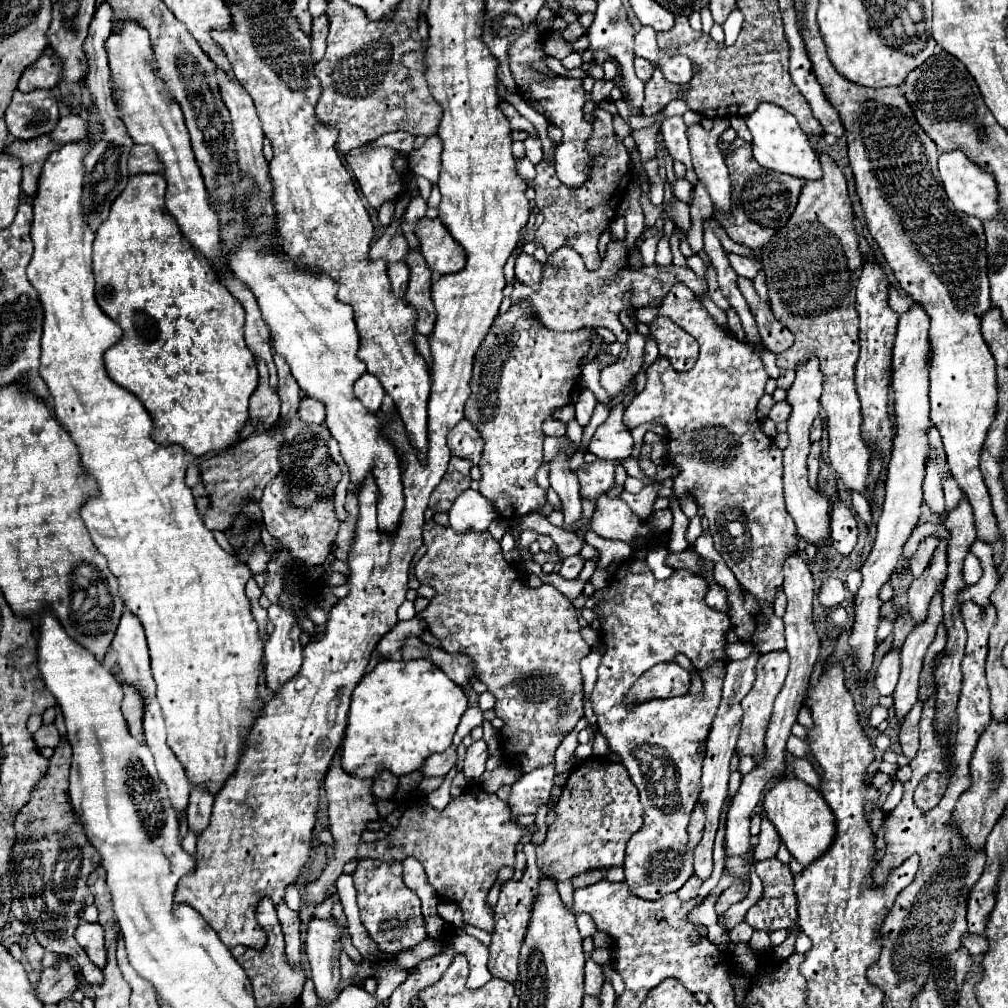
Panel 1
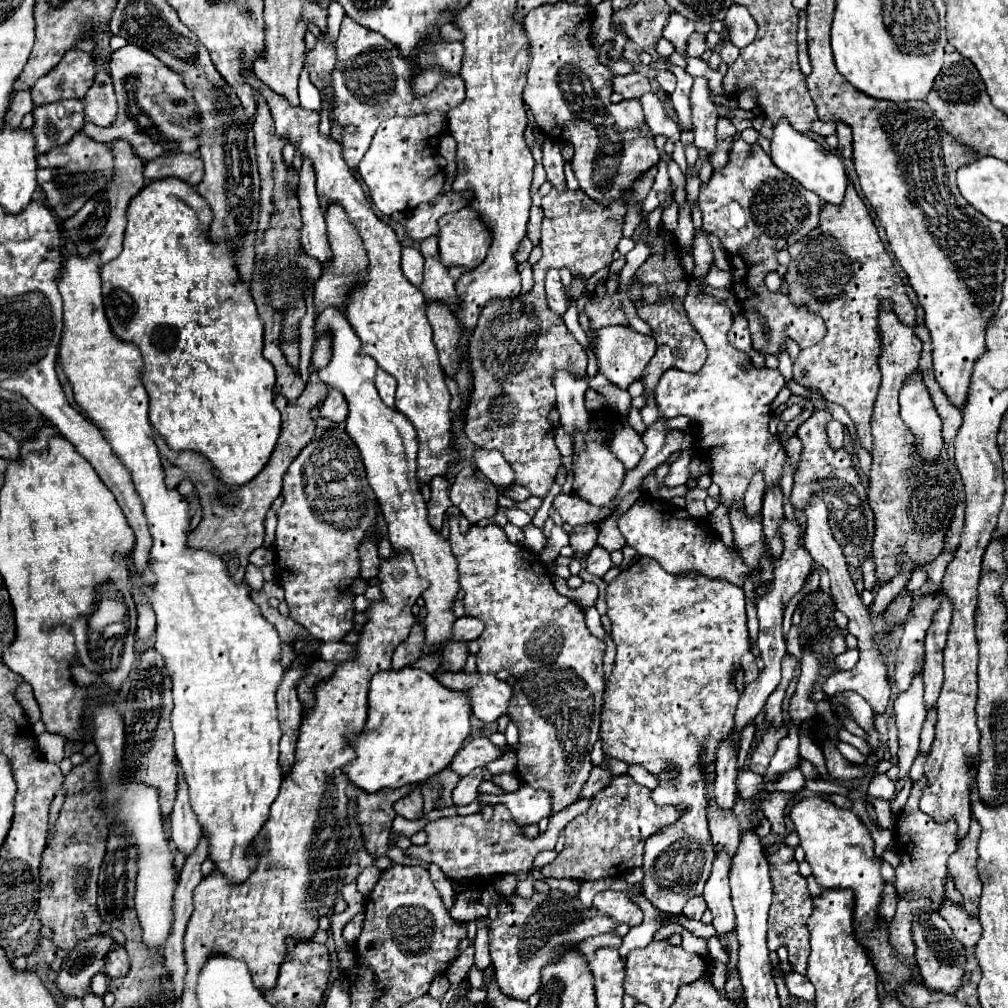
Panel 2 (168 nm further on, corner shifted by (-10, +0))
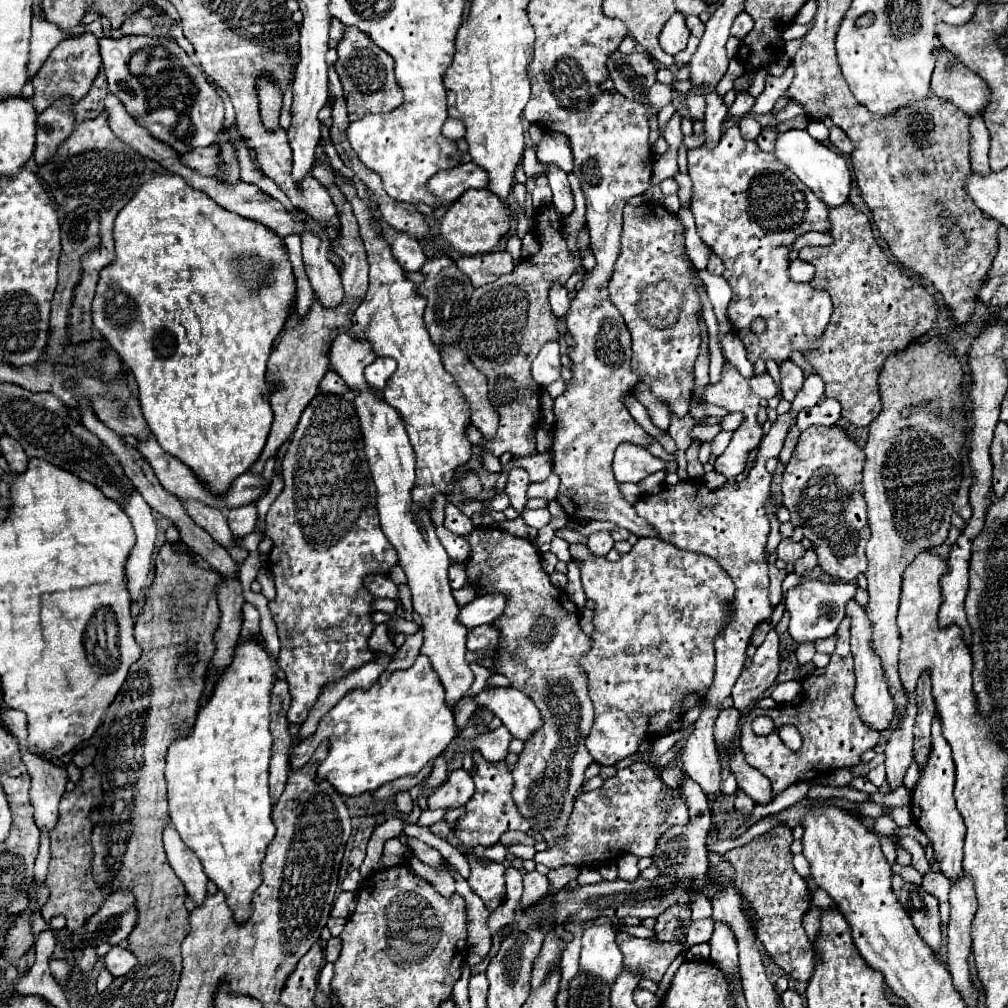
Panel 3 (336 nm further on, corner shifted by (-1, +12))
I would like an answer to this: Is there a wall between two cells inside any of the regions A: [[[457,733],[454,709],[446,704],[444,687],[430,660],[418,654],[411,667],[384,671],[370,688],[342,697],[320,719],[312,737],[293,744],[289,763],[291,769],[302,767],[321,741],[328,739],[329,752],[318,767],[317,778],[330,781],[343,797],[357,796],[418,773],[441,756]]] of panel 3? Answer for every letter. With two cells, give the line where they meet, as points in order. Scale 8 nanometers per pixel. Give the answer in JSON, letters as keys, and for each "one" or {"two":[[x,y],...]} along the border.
{"A":"one"}

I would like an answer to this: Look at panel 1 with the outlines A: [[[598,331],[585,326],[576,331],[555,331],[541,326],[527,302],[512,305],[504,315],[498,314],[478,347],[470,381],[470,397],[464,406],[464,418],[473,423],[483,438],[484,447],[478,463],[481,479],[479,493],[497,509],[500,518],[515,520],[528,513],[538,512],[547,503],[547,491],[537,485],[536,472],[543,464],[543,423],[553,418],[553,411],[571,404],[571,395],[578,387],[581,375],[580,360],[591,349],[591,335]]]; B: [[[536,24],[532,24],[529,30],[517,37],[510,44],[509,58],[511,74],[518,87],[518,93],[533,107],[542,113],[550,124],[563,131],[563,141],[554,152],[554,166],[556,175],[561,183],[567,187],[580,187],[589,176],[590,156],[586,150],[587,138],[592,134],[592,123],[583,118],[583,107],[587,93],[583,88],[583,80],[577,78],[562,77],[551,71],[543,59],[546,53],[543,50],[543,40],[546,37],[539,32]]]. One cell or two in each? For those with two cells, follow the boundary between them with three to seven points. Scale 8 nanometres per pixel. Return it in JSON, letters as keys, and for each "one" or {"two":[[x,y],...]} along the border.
{"A":"one","B":"one"}

